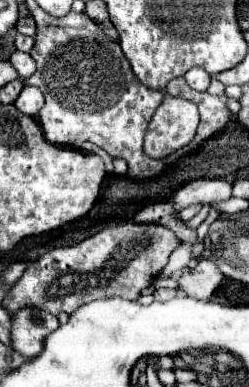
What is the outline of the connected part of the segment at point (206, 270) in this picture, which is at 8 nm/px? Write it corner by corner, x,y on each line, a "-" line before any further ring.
199,259
197,267
191,271
185,271
179,279
179,287
195,299
201,301
209,301
211,295
215,293
215,289
223,283
223,275
219,271
219,267
215,263
211,263
211,259

